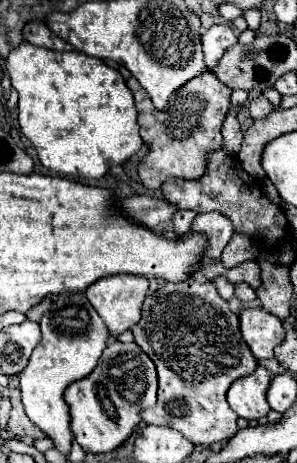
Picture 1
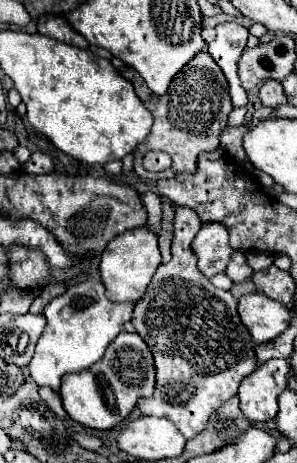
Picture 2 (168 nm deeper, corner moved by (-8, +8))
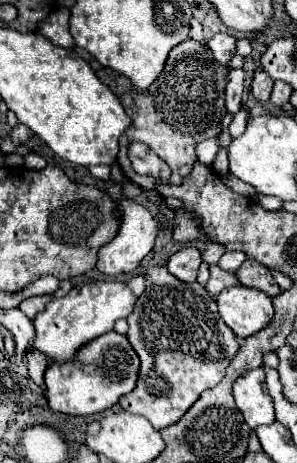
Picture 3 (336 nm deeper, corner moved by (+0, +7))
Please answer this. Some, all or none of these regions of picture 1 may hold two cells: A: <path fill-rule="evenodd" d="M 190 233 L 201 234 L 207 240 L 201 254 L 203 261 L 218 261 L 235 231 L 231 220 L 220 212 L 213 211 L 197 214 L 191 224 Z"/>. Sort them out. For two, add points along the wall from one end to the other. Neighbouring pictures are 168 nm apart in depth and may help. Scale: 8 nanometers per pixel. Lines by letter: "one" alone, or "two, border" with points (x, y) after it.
A: one

